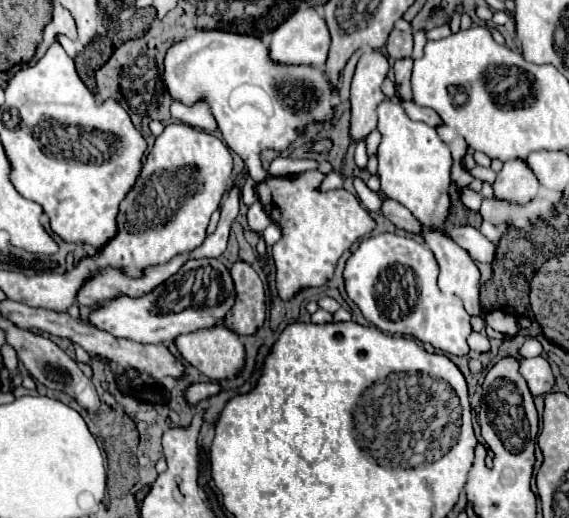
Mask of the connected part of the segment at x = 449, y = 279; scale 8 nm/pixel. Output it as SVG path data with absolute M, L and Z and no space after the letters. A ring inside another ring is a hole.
M385 99L379 107L379 125L383 139L379 145L379 177L383 195L403 203L413 217L421 223L421 237L427 249L433 253L439 265L439 289L457 295L469 315L479 315L479 269L473 259L463 251L447 233L447 215L451 207L449 185L453 159L449 149L443 145L433 127L423 121L411 121L403 111L401 103L395 99Z

